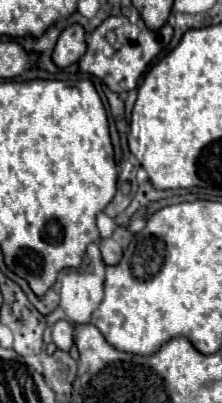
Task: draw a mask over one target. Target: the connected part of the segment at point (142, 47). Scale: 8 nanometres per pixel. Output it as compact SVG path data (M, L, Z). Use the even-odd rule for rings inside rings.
M110 16L88 36L88 52L80 60L80 70L102 78L102 82L112 92L118 92L118 94L122 92L122 78L124 78L126 90L134 90L138 86L138 80L142 78L142 74L152 64L152 60L170 44L170 38L172 38L170 24L162 26L158 32L154 32L154 30L148 30L142 20L138 24L130 24L126 16ZM108 32L116 34L114 44L108 44L108 40L106 40Z

